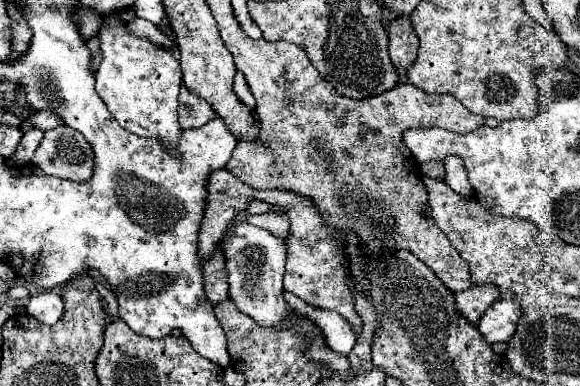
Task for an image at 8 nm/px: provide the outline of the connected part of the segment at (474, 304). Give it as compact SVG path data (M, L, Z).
M482 284L482 286L472 286L464 292L456 292L456 304L458 310L468 318L468 322L476 324L482 316L484 310L488 310L498 298L500 294L496 292L496 288L492 288L492 284Z

